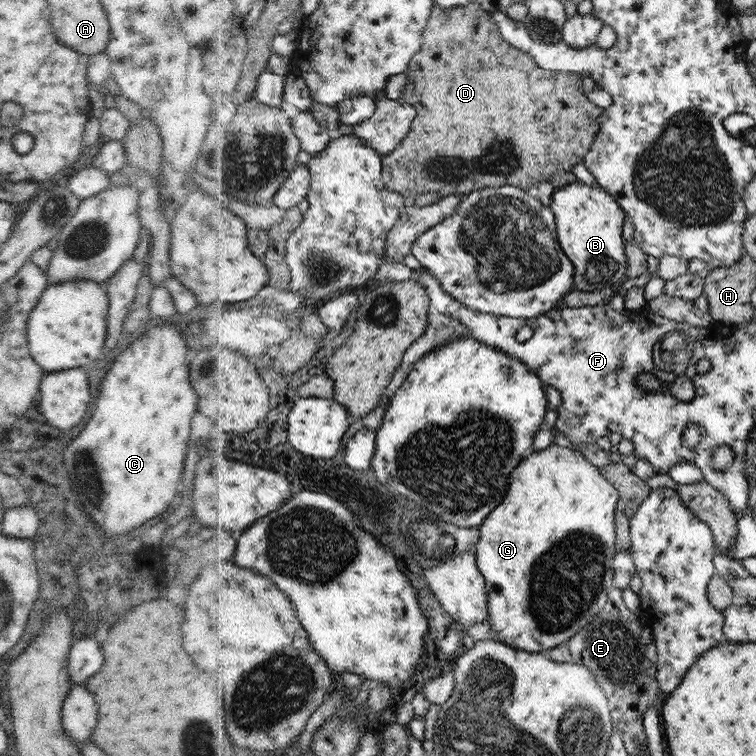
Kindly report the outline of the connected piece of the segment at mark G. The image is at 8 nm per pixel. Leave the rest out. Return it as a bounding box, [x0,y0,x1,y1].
[475,443,620,652]

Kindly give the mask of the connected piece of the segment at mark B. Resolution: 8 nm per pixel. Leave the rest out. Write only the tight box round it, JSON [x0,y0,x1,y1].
[549,181,626,292]

